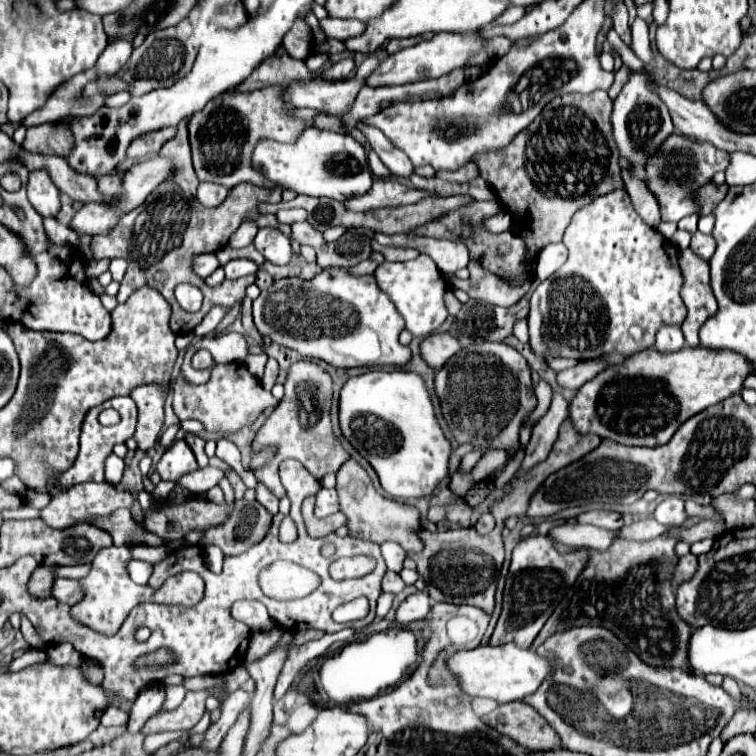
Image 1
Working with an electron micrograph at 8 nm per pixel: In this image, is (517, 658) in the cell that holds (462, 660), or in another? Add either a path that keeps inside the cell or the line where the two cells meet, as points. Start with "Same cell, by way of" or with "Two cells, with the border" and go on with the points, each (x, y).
Same cell, by way of (495, 671)

